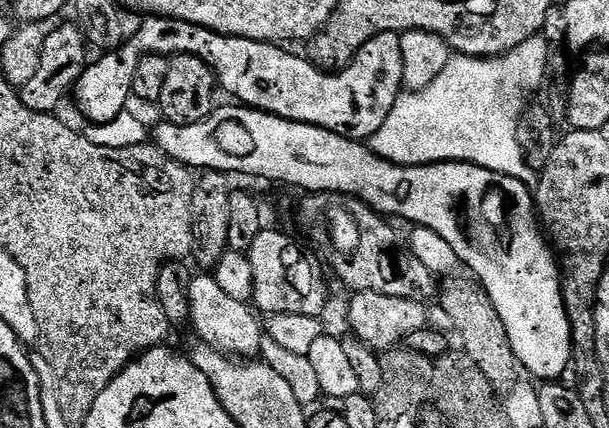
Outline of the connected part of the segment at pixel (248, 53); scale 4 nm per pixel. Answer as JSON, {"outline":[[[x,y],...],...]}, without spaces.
{"outline":[[[146,16],[141,21],[142,27],[135,34],[133,31],[118,49],[103,53],[95,62],[93,59],[80,76],[77,86],[74,87],[73,97],[75,99],[78,97],[78,106],[82,109],[83,116],[87,118],[85,120],[87,123],[111,122],[117,114],[127,109],[126,101],[131,101],[134,93],[134,77],[138,60],[144,54],[167,56],[187,54],[204,60],[204,64],[208,64],[208,68],[213,72],[217,85],[221,89],[223,86],[234,97],[231,99],[237,100],[241,105],[249,106],[251,110],[263,110],[265,114],[274,114],[278,118],[287,118],[290,122],[319,126],[355,140],[369,140],[374,137],[374,133],[382,127],[384,120],[388,120],[399,94],[404,90],[402,85],[404,56],[400,52],[400,37],[392,32],[384,32],[368,40],[368,44],[360,48],[360,52],[346,69],[327,72],[315,68],[305,57],[297,58],[296,55],[289,54],[286,51],[289,49],[273,42],[233,38],[175,18]]]}

